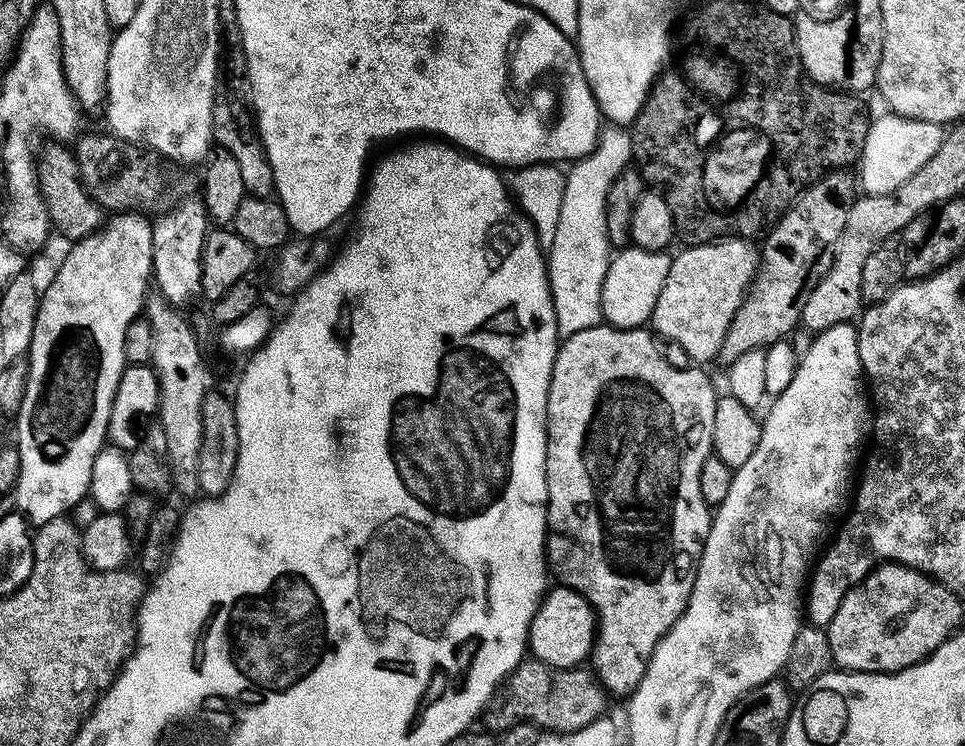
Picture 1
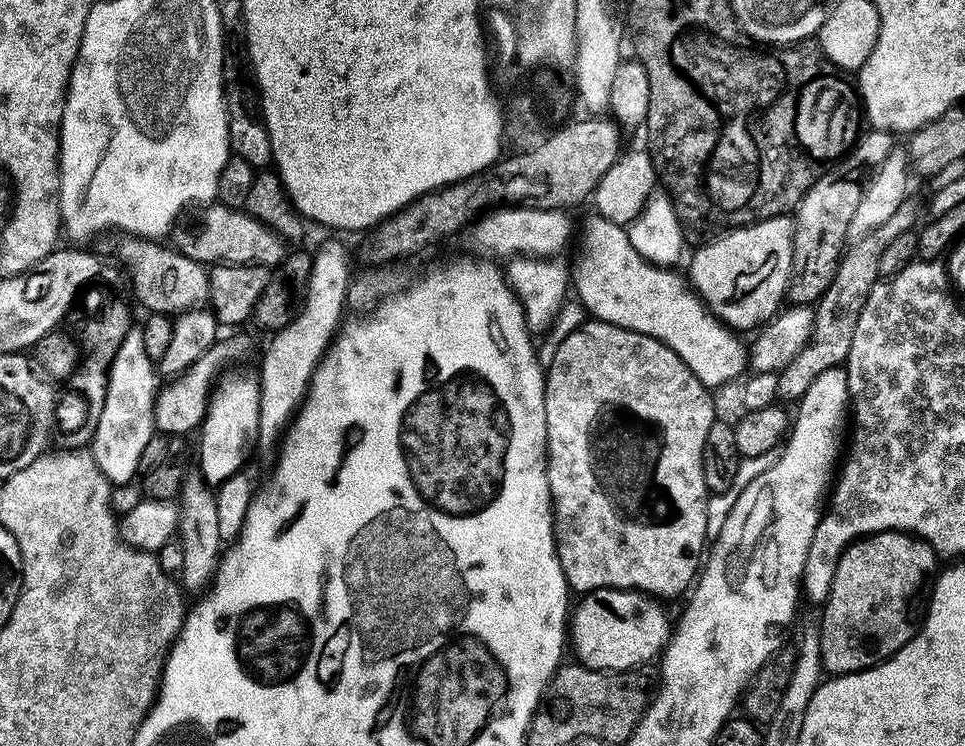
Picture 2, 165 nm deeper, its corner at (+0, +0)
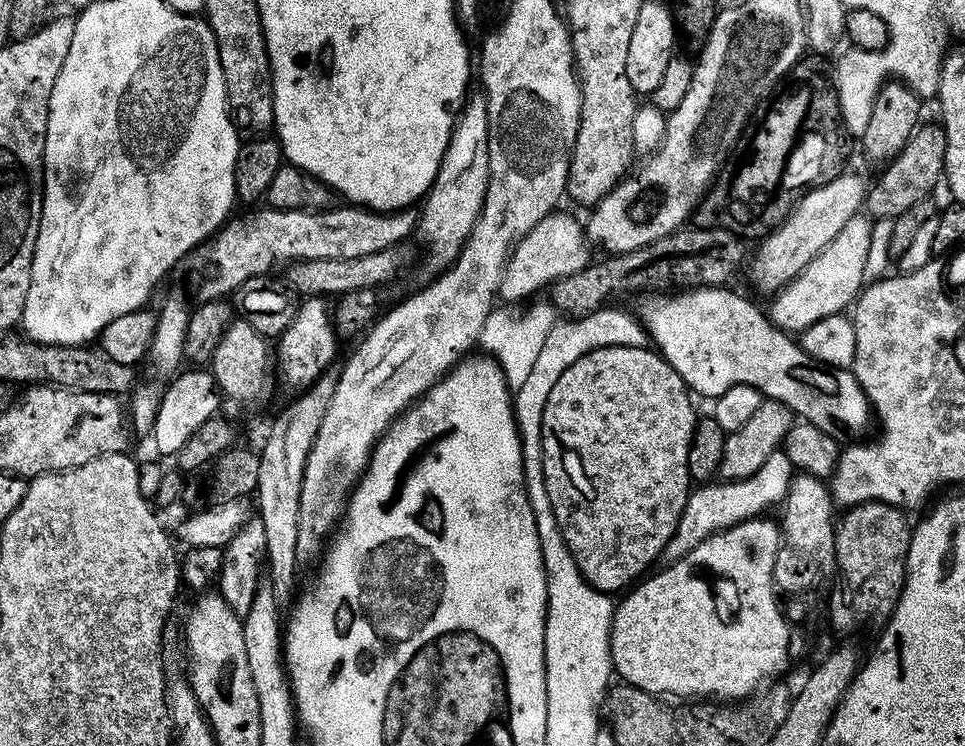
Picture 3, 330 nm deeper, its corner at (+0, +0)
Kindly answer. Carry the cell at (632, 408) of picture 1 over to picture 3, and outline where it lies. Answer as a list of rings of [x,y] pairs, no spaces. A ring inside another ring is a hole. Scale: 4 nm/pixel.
[[[606,346],[598,350],[590,350],[590,354],[582,354],[582,358],[574,362],[574,366],[566,366],[562,378],[554,382],[554,390],[550,390],[550,398],[546,398],[546,410],[542,410],[542,470],[546,482],[546,494],[550,498],[550,506],[553,507],[558,530],[570,554],[573,555],[578,570],[584,575],[585,581],[600,592],[616,594],[627,589],[633,582],[639,581],[653,567],[651,564],[663,557],[664,547],[670,542],[678,526],[680,515],[683,514],[683,508],[687,504],[690,493],[688,455],[690,454],[690,438],[694,434],[698,419],[692,400],[694,401],[693,393],[682,377],[668,365],[667,360],[660,355],[659,351],[648,346],[643,348]]]

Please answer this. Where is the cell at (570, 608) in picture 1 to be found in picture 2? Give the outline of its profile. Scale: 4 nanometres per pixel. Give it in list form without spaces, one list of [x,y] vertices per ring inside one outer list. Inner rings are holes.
[[[595,588],[593,592],[579,597],[580,605],[570,612],[570,648],[576,651],[575,659],[585,668],[596,668],[600,672],[623,672],[636,668],[647,660],[655,661],[664,651],[670,639],[668,616],[659,599],[627,588]]]

